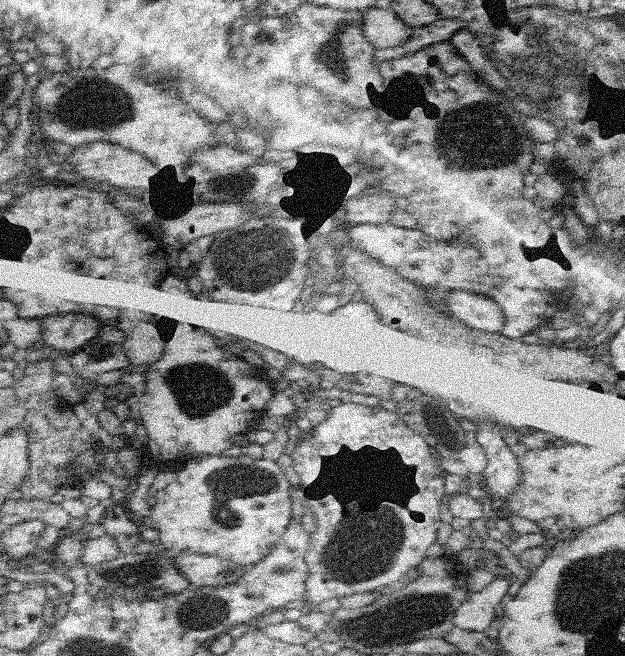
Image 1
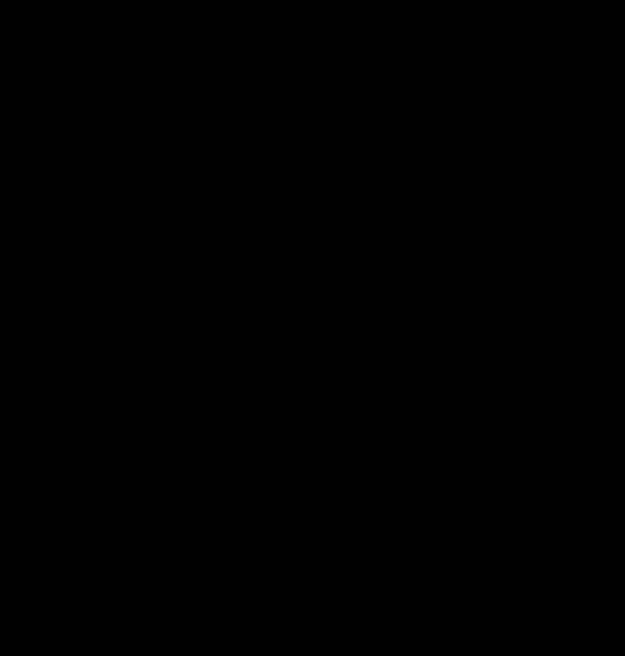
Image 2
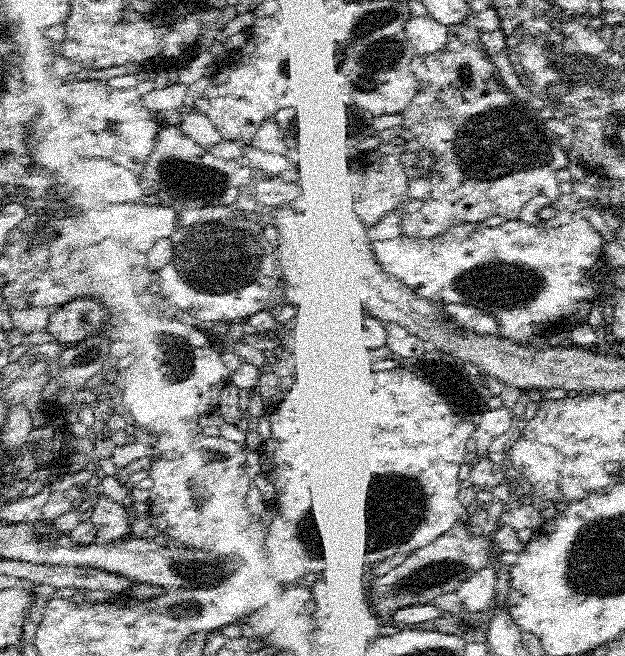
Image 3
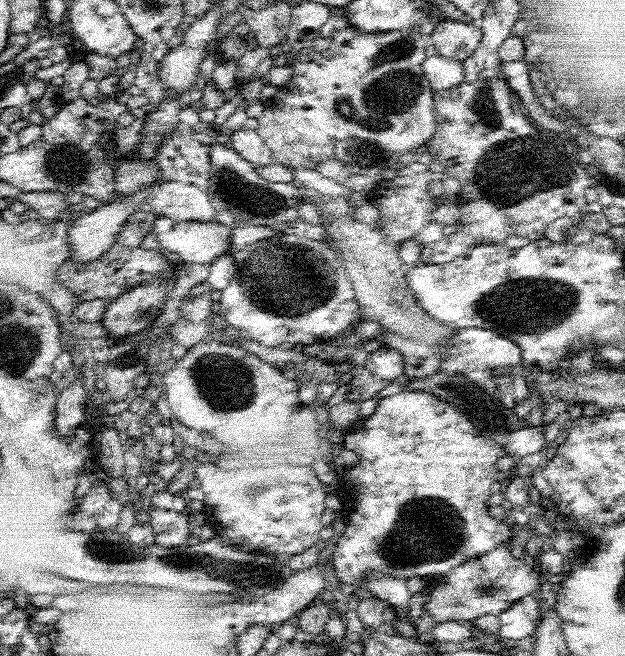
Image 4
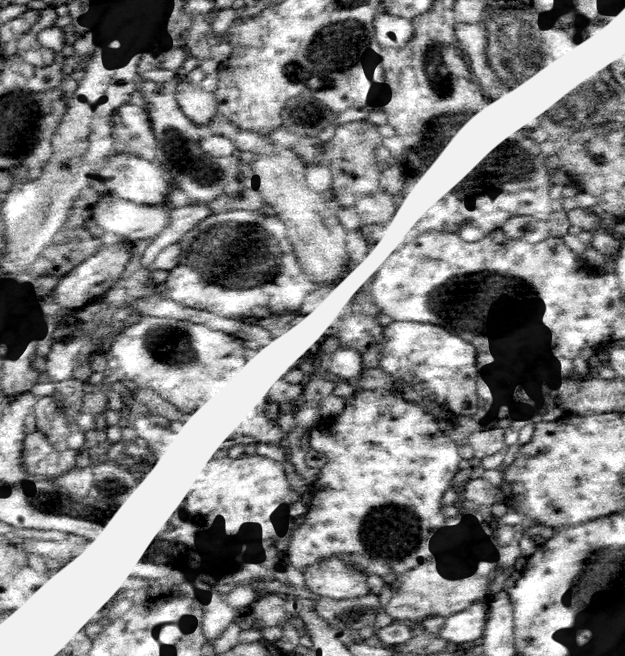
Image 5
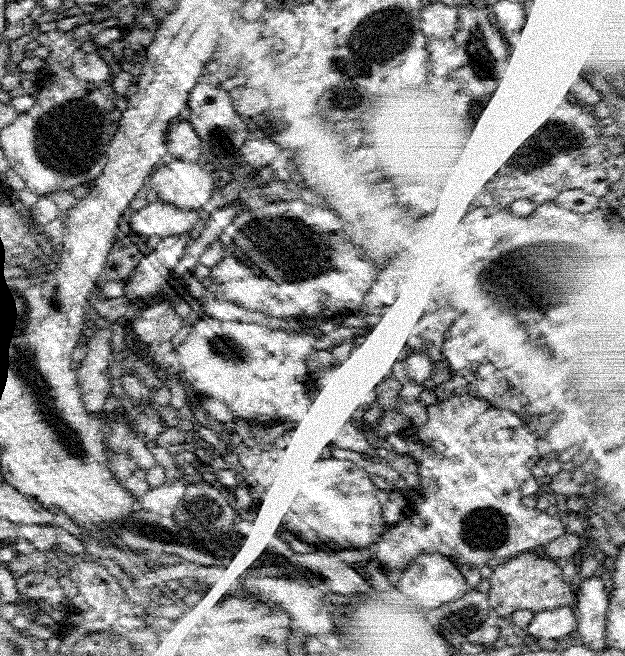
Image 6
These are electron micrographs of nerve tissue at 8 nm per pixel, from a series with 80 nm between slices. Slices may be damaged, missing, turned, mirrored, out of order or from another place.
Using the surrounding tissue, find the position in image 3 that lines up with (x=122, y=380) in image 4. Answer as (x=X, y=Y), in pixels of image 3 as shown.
(x=79, y=380)

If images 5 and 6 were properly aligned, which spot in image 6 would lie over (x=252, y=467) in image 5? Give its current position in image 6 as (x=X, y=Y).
(x=332, y=470)

